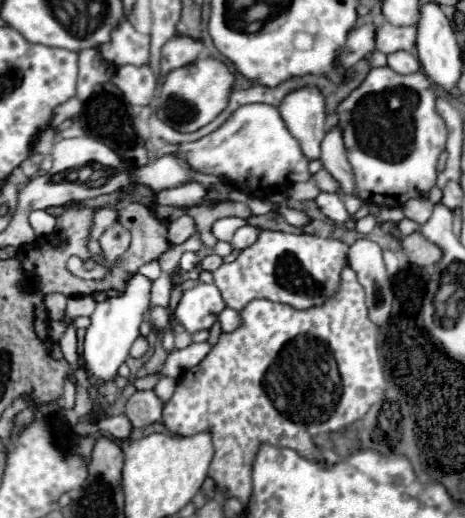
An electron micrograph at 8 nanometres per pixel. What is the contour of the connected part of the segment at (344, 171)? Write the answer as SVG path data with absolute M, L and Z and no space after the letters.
M333 128L321 142L321 162L323 162L323 168L339 182L339 192L353 196L355 194L355 174L347 160L341 132L337 128Z

